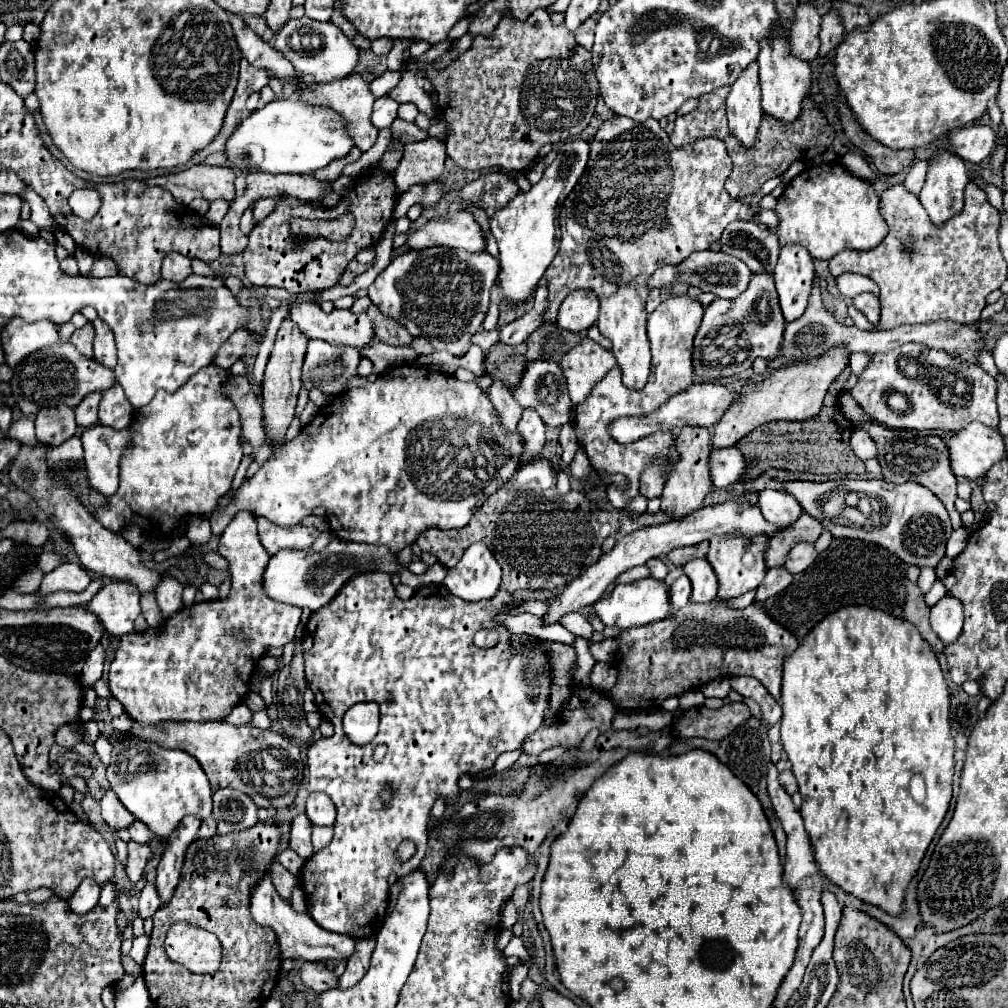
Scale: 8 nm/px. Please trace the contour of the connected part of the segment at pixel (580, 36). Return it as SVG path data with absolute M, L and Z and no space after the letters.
M591 16L589 20L585 20L585 24L581 24L577 30L575 30L575 40L585 46L587 50L591 50L593 46L593 30L595 30L595 16Z

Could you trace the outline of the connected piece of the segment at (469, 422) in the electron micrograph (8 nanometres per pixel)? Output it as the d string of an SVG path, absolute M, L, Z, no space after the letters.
M401 364L401 366L393 366L387 372L383 372L375 382L367 382L365 386L359 386L359 388L349 388L343 394L339 394L337 398L333 398L329 404L325 404L317 412L315 420L309 422L297 438L289 440L279 452L275 452L257 470L257 474L253 478L249 478L241 484L241 488L235 492L235 500L227 508L213 510L211 528L213 528L213 534L221 534L223 528L231 522L231 518L241 510L247 510L253 516L267 516L271 522L275 522L279 526L293 526L293 524L299 524L305 516L309 516L313 512L313 508L321 506L327 510L327 522L331 526L331 532L335 536L339 536L339 540L387 546L393 554L397 554L405 546L415 544L419 534L423 534L429 528L439 528L439 530L463 528L469 522L469 518L473 516L475 508L479 508L479 504L483 504L483 500L487 500L487 496L497 492L515 474L515 470L519 468L519 456L521 456L519 434L513 432L511 436L507 436L507 432L503 432L503 428L495 416L491 400L485 396L485 392L475 382L459 382L451 374L441 374L441 372L429 370L419 364Z

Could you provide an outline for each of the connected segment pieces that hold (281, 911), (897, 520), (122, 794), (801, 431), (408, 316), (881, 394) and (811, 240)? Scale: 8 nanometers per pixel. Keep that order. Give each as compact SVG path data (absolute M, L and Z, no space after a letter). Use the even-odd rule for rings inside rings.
M263 872L263 878L259 878L259 882L251 888L249 894L249 910L253 920L259 926L267 926L273 928L273 932L277 934L277 942L279 942L279 952L281 952L281 960L349 960L355 954L355 940L351 936L345 934L333 934L327 932L323 928L319 928L311 916L307 914L295 914L295 910L291 908L291 904L279 896L279 892L275 890L269 872Z
M857 478L857 480L827 480L827 482L783 482L783 492L791 494L801 508L817 518L833 536L837 538L859 538L865 542L875 542L895 556L903 558L907 564L915 564L919 568L931 566L935 568L941 556L945 554L945 542L947 542L947 530L949 536L953 532L949 514L943 506L943 502L925 486L915 484L915 482L905 482L905 484L893 484L887 480L869 480L869 478Z
M119 740L113 744L111 766L107 768L107 780L111 788L117 792L123 806L141 822L149 826L149 830L161 838L167 838L173 828L177 828L179 820L185 816L207 818L211 816L211 786L201 768L201 764L183 750L147 750L139 748L139 752L131 752L131 744L143 746L143 740ZM127 756L135 756L129 758ZM125 762L125 764L121 764ZM131 762L139 766L129 766Z
M845 366L845 370L835 378L833 386L829 388L821 416L815 416L807 422L771 422L763 428L757 428L749 436L745 436L737 446L743 452L747 460L745 474L741 480L753 480L767 468L781 468L781 470L793 470L793 472L813 472L813 474L841 474L841 476L865 476L865 464L855 456L851 450L851 434L853 424L845 418L839 406L841 388L851 376L851 368Z
M423 248L407 250L391 260L391 264L369 286L369 298L387 316L395 316L407 326L411 336L423 336L435 350L447 350L461 356L469 350L469 340L489 308L489 294L495 284L499 266L489 252L471 256L455 248Z
M903 344L887 354L871 356L871 364L861 374L861 380L851 388L853 398L887 428L915 430L953 430L959 432L969 422L983 422L997 428L999 414L995 404L997 382L979 364L959 360L953 352L933 350L923 344ZM901 394L901 406L891 408L889 398Z
M839 162L805 168L777 198L773 212L779 224L767 228L777 234L779 248L799 244L817 260L831 260L845 248L871 250L887 234L887 224L879 216L879 198L873 186L843 170Z

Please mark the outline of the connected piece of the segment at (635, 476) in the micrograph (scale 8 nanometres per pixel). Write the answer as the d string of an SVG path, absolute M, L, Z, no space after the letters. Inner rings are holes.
M673 296L665 302L661 302L647 320L647 336L649 336L649 344L651 344L651 374L649 380L645 384L645 388L641 390L629 390L627 386L623 386L621 382L621 368L613 366L603 380L599 380L593 390L589 392L589 396L575 406L573 410L573 428L577 432L579 438L579 446L585 448L591 466L597 472L599 478L599 488L605 490L607 500L613 504L613 508L625 508L637 494L639 494L639 482L641 482L641 472L651 466L653 462L665 462L671 442L673 442L673 434L665 432L665 430L657 430L649 436L643 436L631 444L621 444L611 436L611 424L617 418L623 416L647 416L651 412L655 412L661 404L667 402L669 396L675 396L679 392L685 392L691 384L693 384L693 362L691 362L691 354L693 354L693 340L695 334L699 330L703 318L703 306L687 296ZM601 472L605 474L615 474L621 472L627 476L629 480L629 492L621 492L617 486L613 484L603 484L601 482Z

